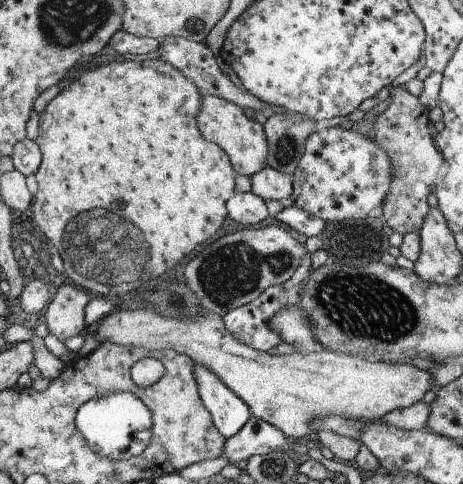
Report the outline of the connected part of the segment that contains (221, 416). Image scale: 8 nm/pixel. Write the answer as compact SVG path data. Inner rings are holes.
M193 362L191 372L193 372L193 382L197 384L197 394L205 410L209 411L217 432L225 439L235 436L251 416L245 402L235 396L205 366Z

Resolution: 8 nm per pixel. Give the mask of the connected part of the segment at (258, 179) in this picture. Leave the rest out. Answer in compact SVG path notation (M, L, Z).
M269 167L263 168L249 177L251 192L264 201L275 200L287 203L293 194L292 174L285 174Z

